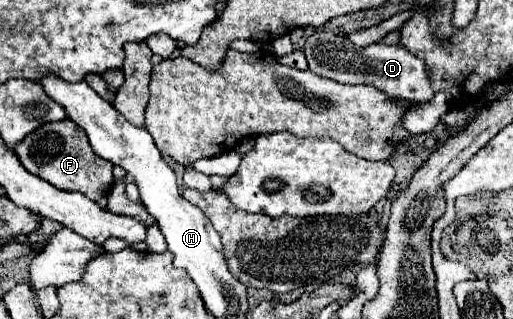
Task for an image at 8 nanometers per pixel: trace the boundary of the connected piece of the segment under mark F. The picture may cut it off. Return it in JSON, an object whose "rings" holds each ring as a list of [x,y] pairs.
{"rings":[[[68,117],[56,123],[46,123],[38,127],[34,133],[30,133],[30,137],[26,137],[18,145],[16,155],[30,173],[38,175],[40,179],[52,183],[58,189],[80,191],[92,201],[100,201],[102,197],[108,197],[112,191],[110,187],[114,183],[114,175],[112,175],[114,165],[98,157],[90,149],[86,133],[78,125],[74,125],[74,121],[70,121]]]}

